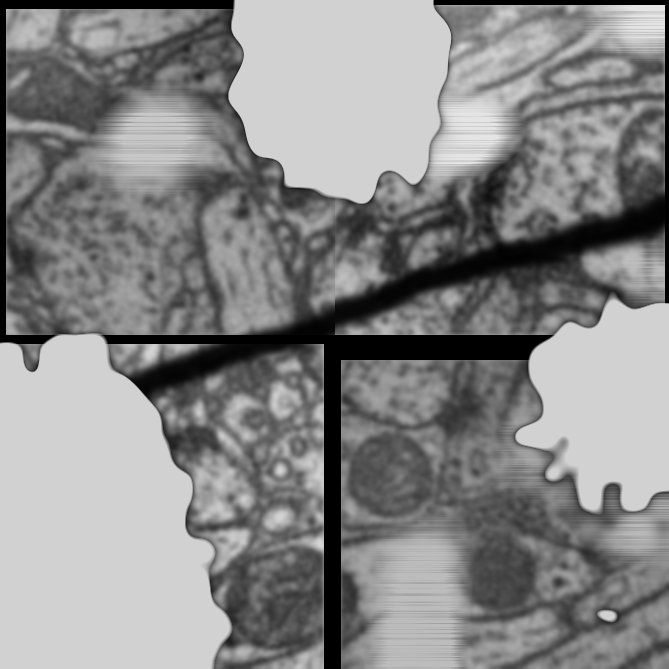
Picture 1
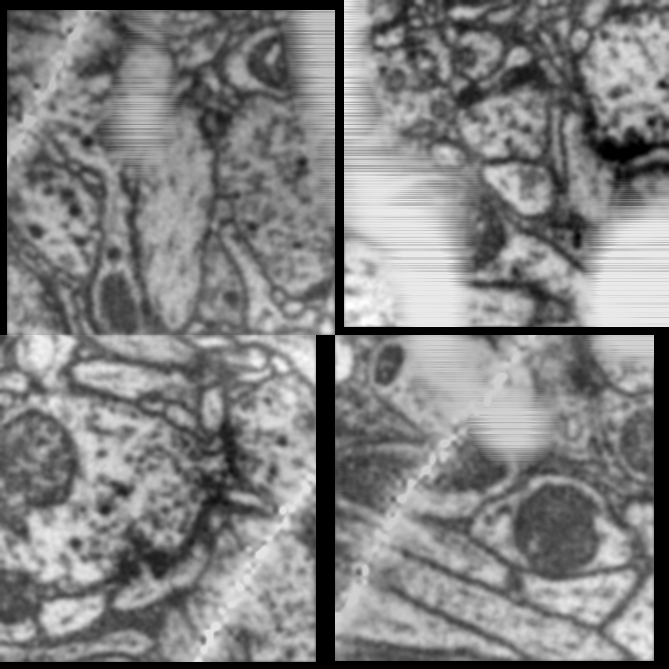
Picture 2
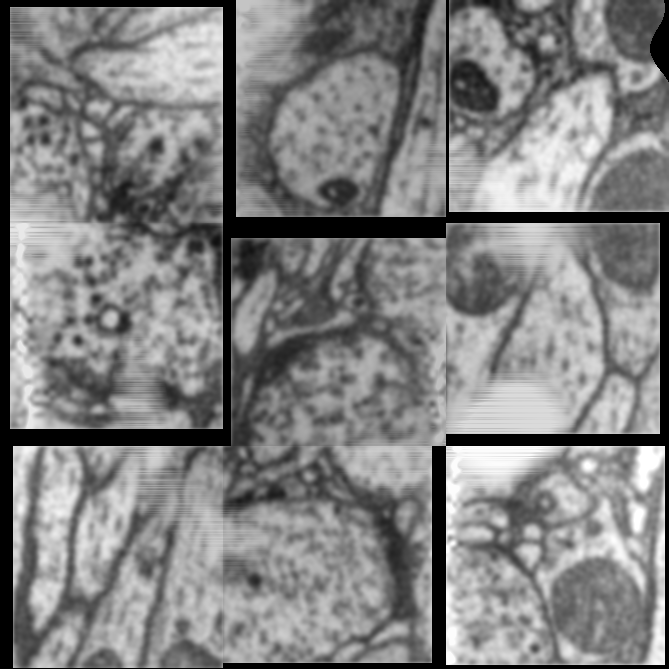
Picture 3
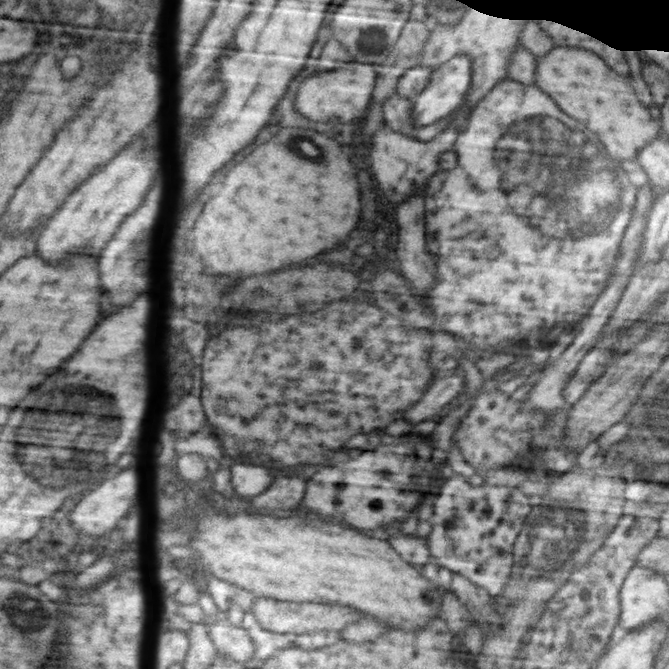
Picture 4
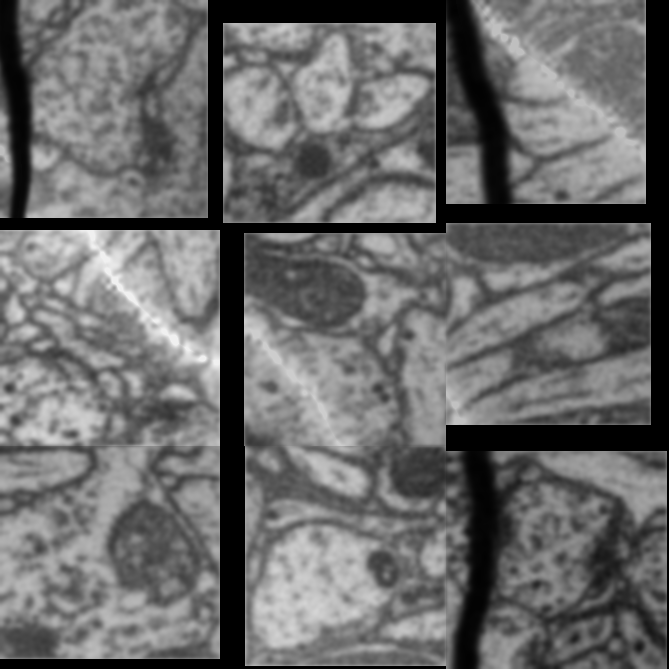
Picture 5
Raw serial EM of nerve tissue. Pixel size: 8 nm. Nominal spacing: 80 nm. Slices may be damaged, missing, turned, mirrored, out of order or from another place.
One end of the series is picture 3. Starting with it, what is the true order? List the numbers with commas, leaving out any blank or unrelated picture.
3, 4, 1, 2, 5

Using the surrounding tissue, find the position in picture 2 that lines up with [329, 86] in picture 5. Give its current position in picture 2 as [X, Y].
[586, 178]

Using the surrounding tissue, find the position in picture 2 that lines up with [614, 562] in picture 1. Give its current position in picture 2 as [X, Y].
[439, 515]

